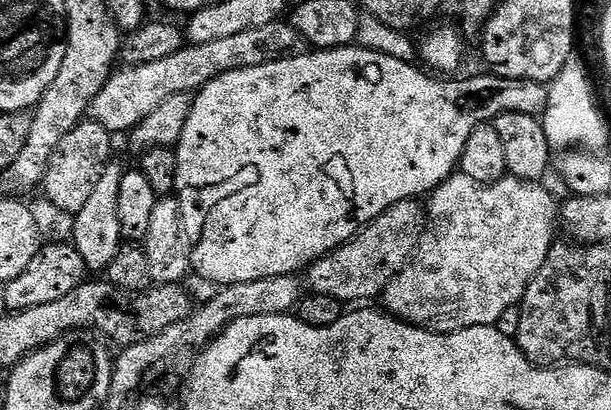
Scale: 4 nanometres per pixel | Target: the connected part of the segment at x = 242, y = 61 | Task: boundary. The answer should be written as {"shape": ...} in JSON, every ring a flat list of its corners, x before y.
{"shape":[[277,20,250,32,238,32,238,36,226,36,223,40,210,40,201,46,185,45,183,50,166,56,166,60,144,62,141,66,120,68,93,100,90,114,109,132,129,132,170,96,178,93,198,92,210,80,238,68,254,68,258,64,273,62,276,58,291,55,297,49,298,35,287,21]]}

